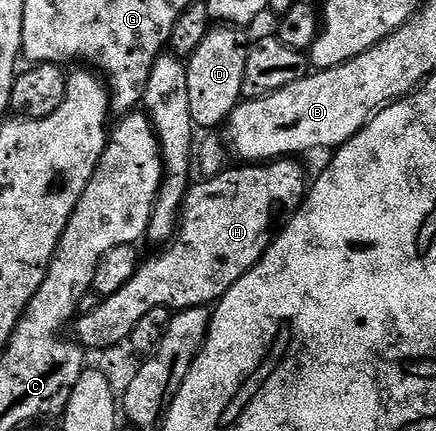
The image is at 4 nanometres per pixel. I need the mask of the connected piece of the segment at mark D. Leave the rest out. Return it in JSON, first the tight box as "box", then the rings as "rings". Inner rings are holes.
{"box":[186,25,248,128],"rings":[[[231,25],[213,26],[202,37],[198,49],[186,60],[186,82],[190,93],[190,117],[197,128],[227,124],[234,108],[242,101],[242,81],[246,71],[248,47],[239,30]]]}

